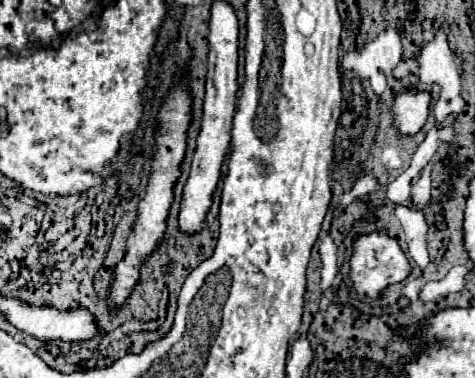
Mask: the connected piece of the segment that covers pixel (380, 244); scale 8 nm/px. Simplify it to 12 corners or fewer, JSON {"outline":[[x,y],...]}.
{"outline":[[386,230],[354,240],[350,280],[382,298],[412,266]]}

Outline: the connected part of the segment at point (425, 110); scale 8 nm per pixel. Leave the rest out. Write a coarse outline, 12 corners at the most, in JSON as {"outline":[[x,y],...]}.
{"outline":[[408,88],[396,94],[392,116],[398,136],[422,130],[432,94]]}

